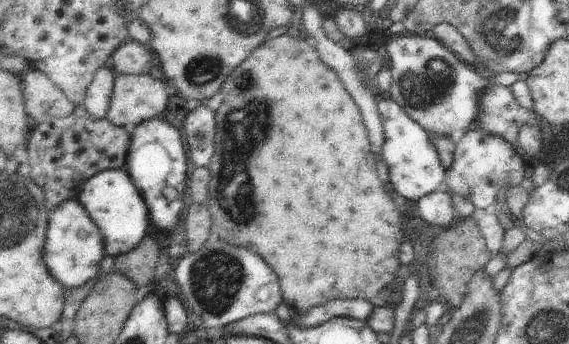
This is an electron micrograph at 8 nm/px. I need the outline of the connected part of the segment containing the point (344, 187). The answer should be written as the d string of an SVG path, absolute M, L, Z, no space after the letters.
M281 34L277 35L272 40L264 41L229 77L227 77L227 81L223 83L223 87L221 87L221 91L219 91L221 95L223 95L223 103L221 103L221 107L216 111L216 134L215 134L215 145L214 152L207 166L210 171L210 182L208 183L208 200L205 204L209 211L211 212L211 231L215 231L217 233L217 237L221 239L221 241L225 241L225 243L231 243L231 245L239 245L239 247L247 247L247 249L251 249L251 251L255 251L255 253L259 253L263 259L265 259L265 263L267 265L271 265L273 267L273 271L279 275L279 279L281 279L281 291L283 291L283 297L285 297L284 302L292 309L293 312L305 312L309 311L311 308L322 306L327 303L327 301L331 301L331 299L357 299L357 297L361 297L361 299L373 299L373 297L377 296L377 294L387 285L387 283L391 283L393 279L397 277L397 271L401 265L399 261L399 245L401 245L401 241L403 241L403 231L401 231L401 215L399 215L399 211L397 211L397 207L395 207L395 203L393 203L393 199L387 195L387 191L383 189L383 183L379 181L379 175L377 175L377 161L375 161L375 155L371 153L371 149L369 149L369 141L367 141L367 129L365 129L365 125L363 125L363 114L357 105L357 102L347 93L345 89L345 85L339 81L339 77L337 77L337 72L334 69L329 69L329 67L325 67L325 63L321 61L319 55L317 55L317 50L314 47L309 46L305 40L302 40L299 37L292 37L289 34Z

